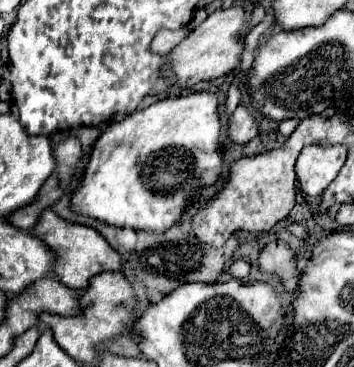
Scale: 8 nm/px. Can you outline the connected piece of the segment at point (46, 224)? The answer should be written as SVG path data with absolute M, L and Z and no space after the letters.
M46 209L46 213L40 213L40 219L36 221L36 225L32 229L28 229L30 235L38 237L40 241L44 241L44 245L56 253L56 261L54 261L54 275L72 289L86 289L88 287L88 279L94 273L104 273L104 271L120 271L122 269L122 257L106 243L106 239L94 231L92 227L84 227L84 225L76 225L76 223L68 223L62 217L58 217L52 209Z

